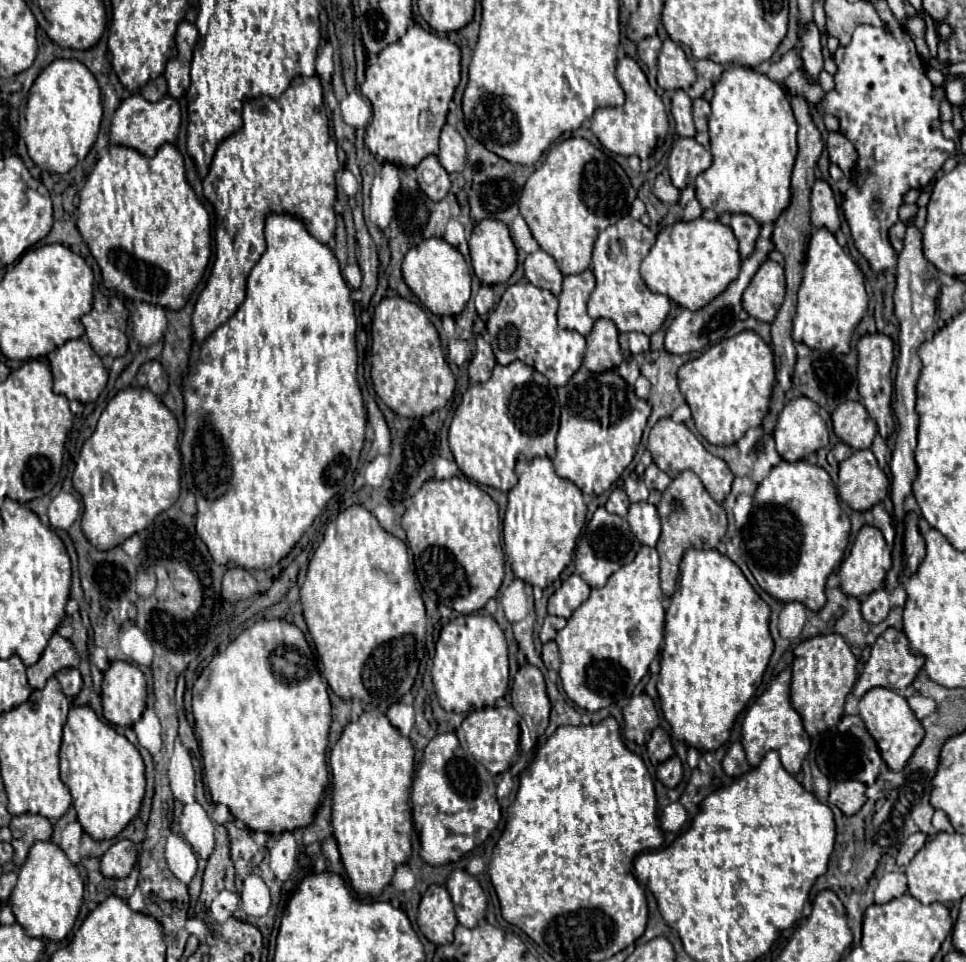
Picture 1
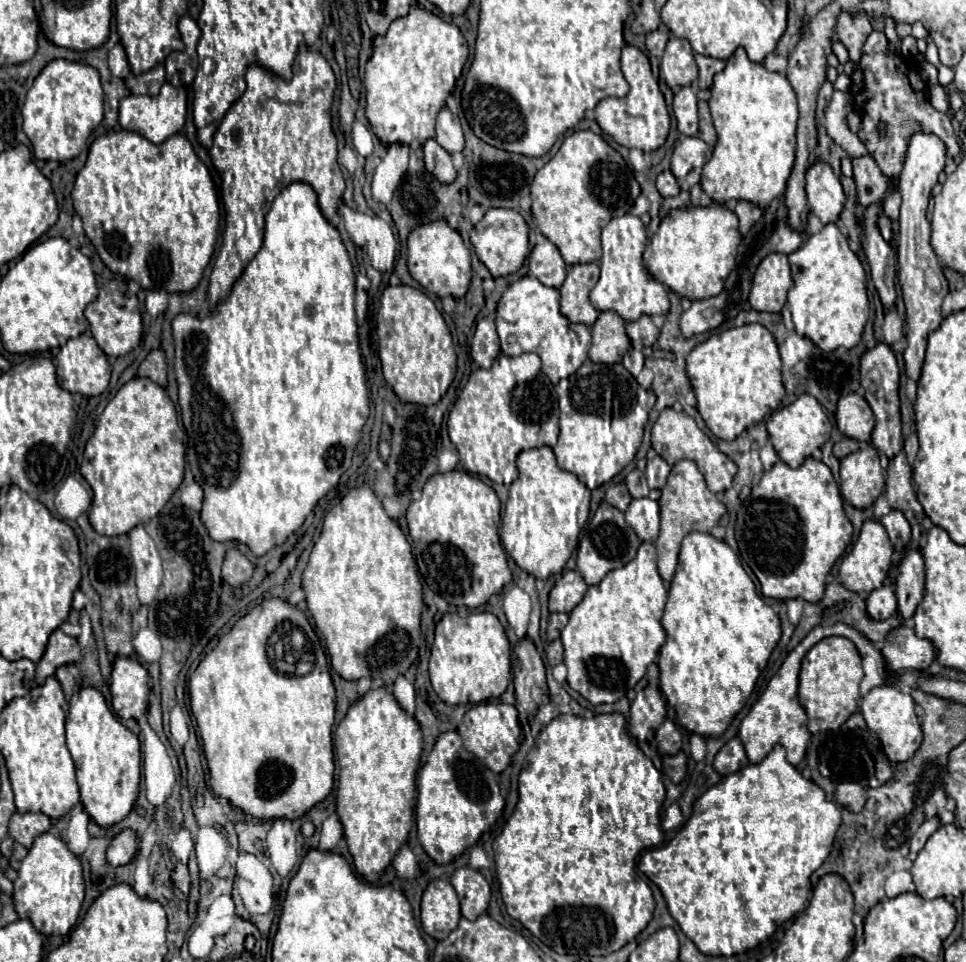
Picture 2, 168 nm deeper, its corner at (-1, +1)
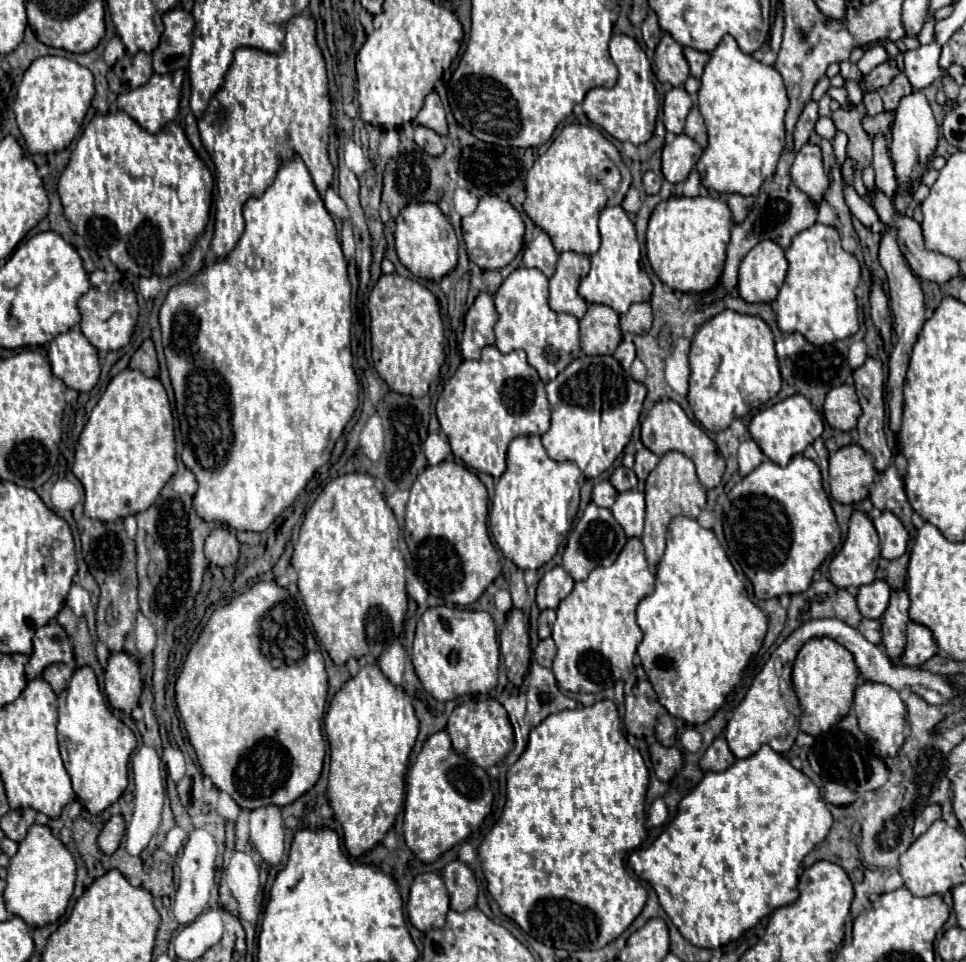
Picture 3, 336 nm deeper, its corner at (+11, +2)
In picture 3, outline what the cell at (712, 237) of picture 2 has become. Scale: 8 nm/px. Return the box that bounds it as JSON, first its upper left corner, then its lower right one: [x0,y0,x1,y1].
[646,196,732,294]

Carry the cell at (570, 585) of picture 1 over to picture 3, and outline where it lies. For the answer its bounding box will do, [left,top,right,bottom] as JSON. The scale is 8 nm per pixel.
[538,566,574,608]

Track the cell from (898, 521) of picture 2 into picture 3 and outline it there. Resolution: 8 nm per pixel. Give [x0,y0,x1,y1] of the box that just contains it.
[874,512,908,560]

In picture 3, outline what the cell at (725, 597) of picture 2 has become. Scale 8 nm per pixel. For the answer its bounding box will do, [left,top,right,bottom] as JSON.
[636,516,768,726]

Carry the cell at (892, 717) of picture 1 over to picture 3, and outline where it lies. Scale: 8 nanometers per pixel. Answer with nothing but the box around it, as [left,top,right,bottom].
[854,682,906,758]

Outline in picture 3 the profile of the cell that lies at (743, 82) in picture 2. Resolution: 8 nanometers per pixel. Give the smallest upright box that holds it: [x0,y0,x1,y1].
[696,34,788,196]

